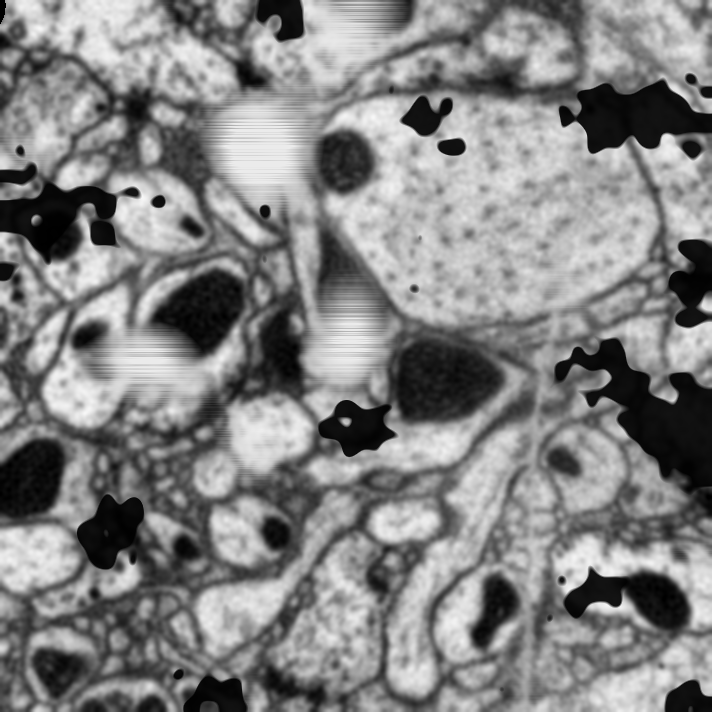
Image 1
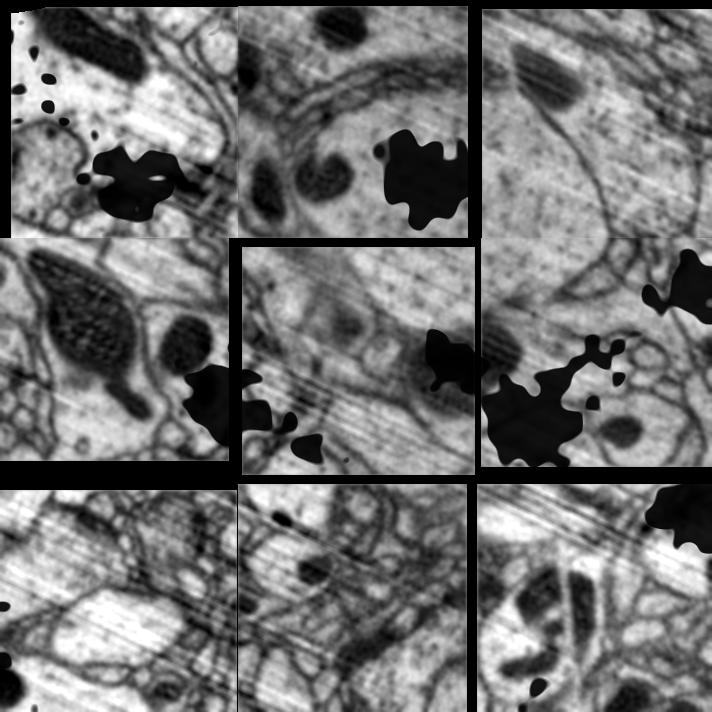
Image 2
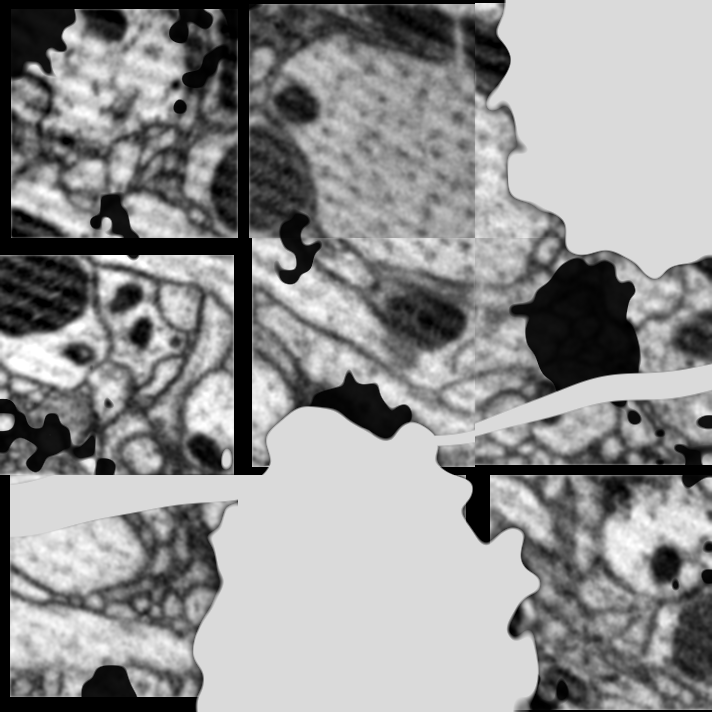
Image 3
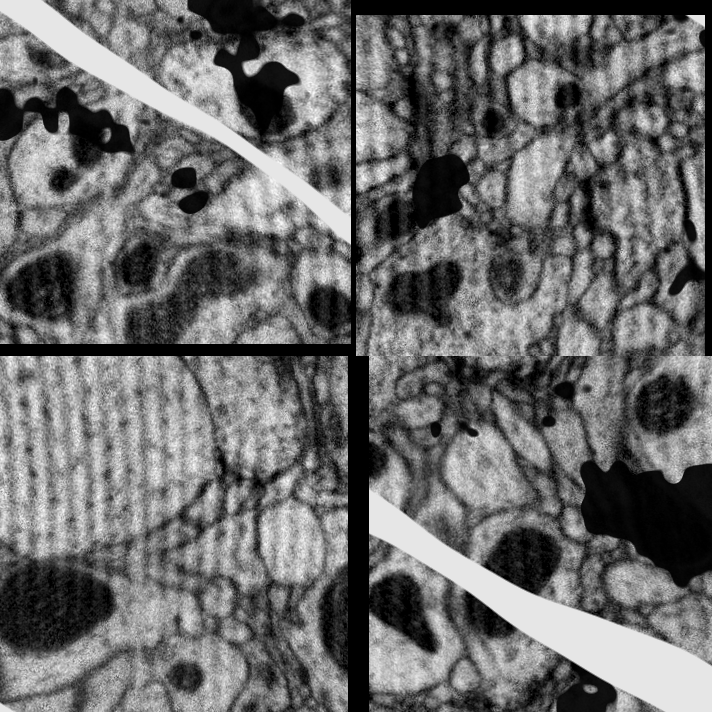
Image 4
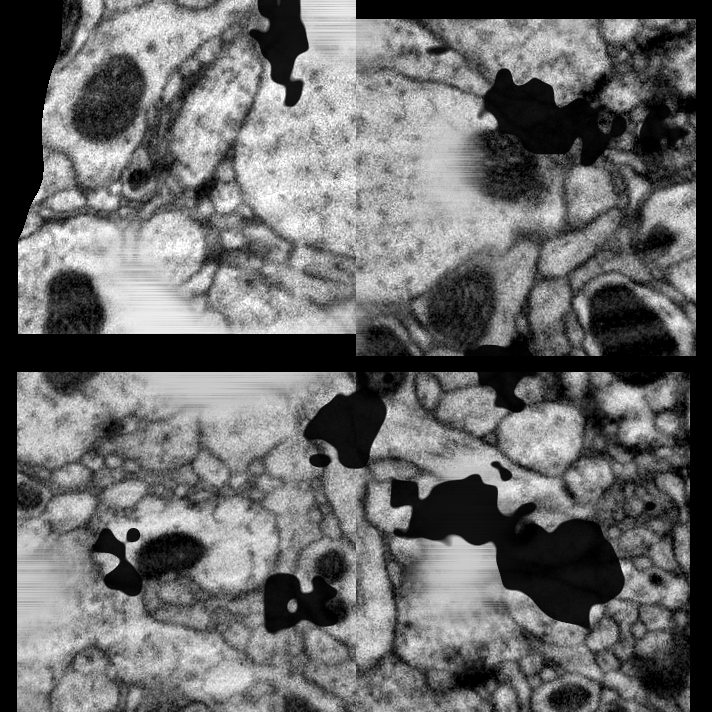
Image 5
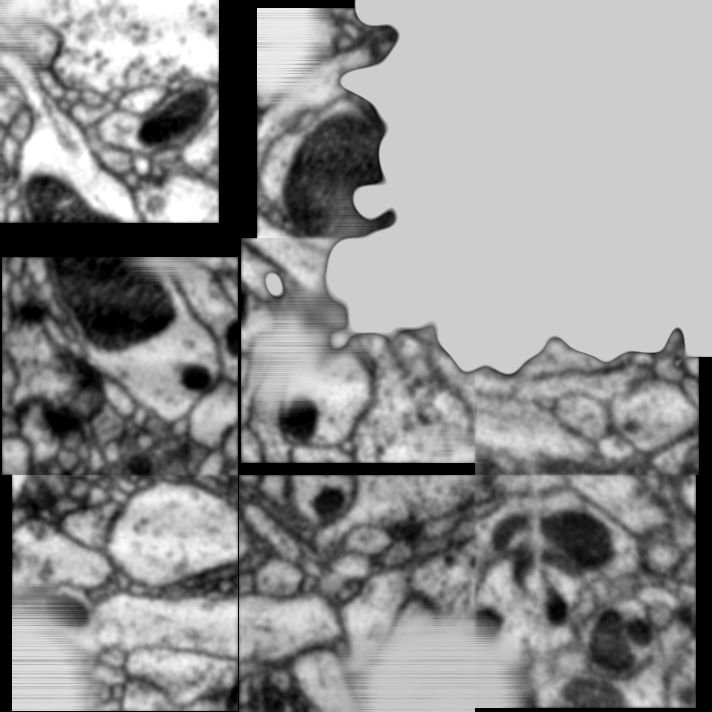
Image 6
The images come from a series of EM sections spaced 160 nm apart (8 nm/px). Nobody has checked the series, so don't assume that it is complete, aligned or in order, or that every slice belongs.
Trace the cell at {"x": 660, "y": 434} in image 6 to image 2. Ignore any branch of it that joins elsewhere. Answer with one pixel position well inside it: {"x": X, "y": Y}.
{"x": 641, "y": 432}

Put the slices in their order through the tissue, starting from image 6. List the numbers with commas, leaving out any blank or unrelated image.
6, 3, 2, 4, 1, 5

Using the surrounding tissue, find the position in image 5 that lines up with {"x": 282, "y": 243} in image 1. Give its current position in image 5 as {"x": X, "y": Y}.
{"x": 547, "y": 256}

